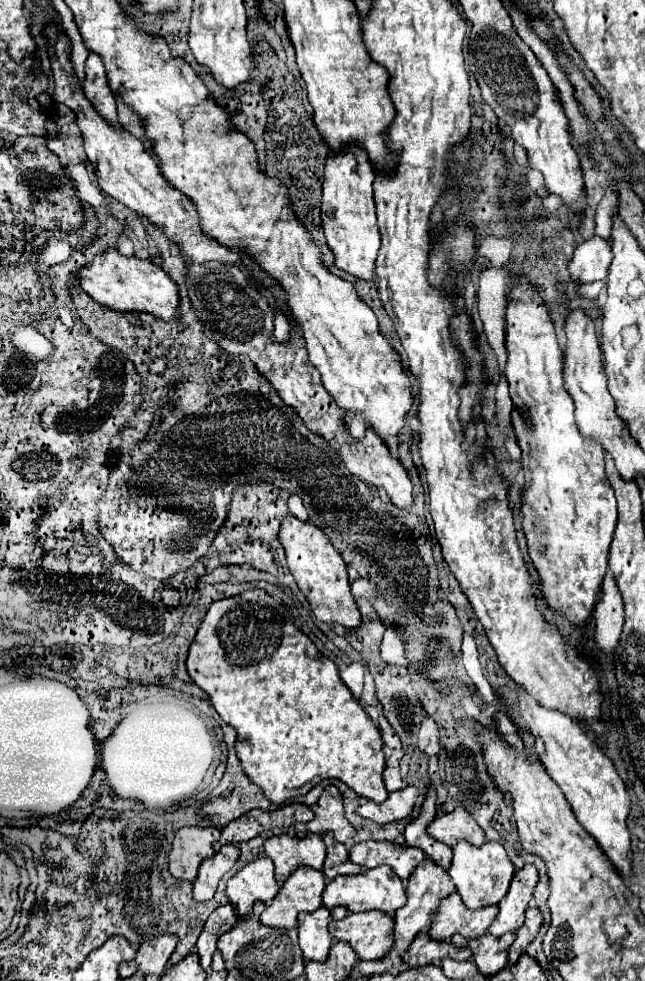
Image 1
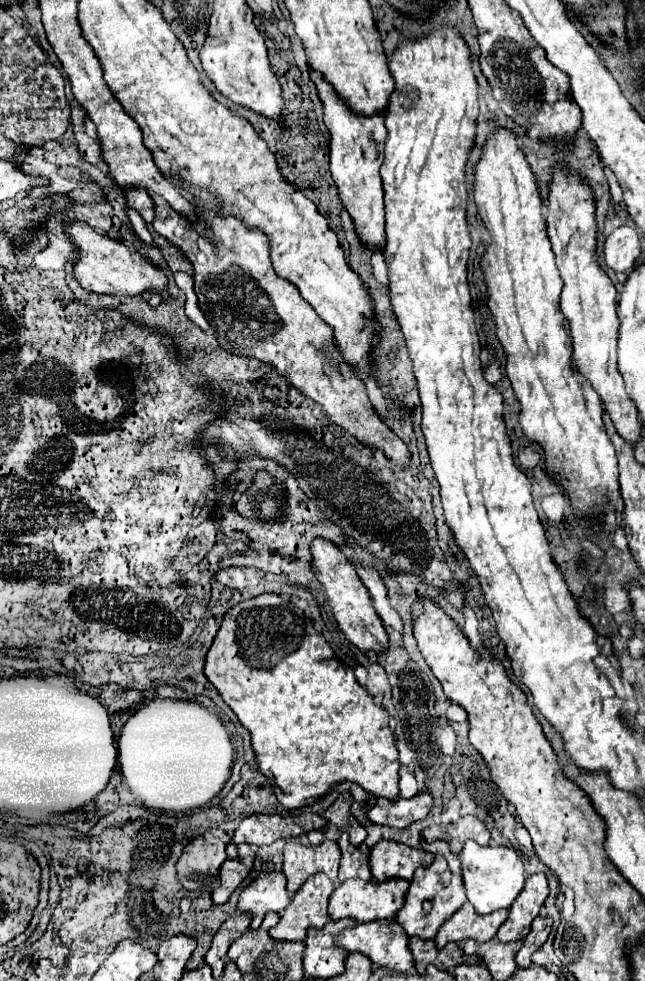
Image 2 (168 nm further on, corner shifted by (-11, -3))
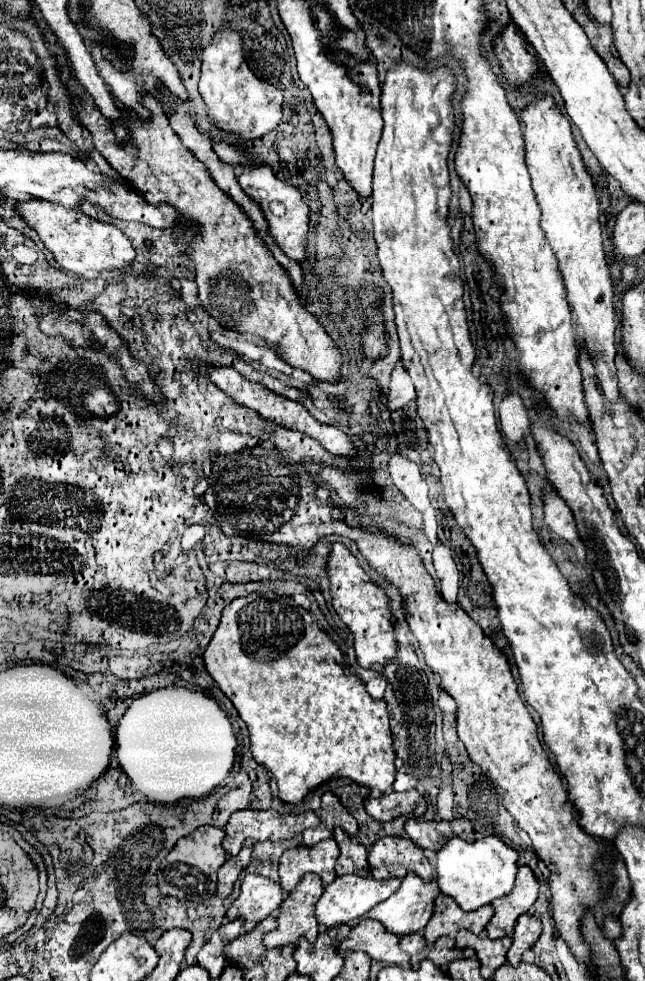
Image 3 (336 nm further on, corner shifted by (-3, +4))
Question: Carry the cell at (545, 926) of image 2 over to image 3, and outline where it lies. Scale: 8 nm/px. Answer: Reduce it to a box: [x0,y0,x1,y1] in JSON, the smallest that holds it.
[508,913,542,965]

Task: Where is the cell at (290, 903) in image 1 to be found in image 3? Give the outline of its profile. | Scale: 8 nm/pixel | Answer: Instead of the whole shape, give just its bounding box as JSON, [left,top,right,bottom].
[264,873,324,947]

